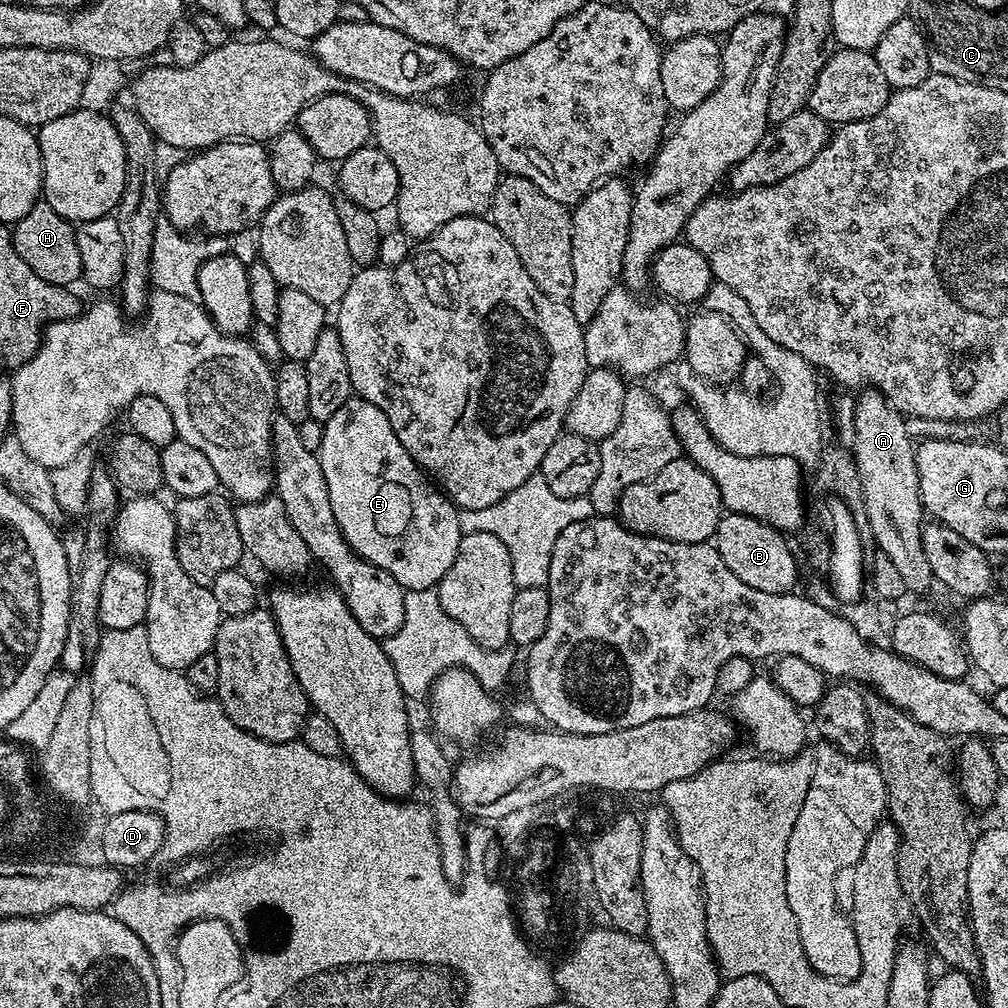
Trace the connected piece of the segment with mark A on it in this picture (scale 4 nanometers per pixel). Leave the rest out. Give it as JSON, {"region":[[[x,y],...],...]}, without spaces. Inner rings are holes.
{"region":[[[864,390],[856,400],[856,409],[852,412],[852,444],[850,451],[852,459],[858,466],[858,478],[862,478],[862,494],[866,506],[866,516],[870,518],[872,531],[871,543],[891,558],[895,568],[902,573],[902,582],[906,582],[908,592],[924,592],[933,587],[934,577],[930,570],[930,562],[926,562],[926,554],[922,550],[922,525],[926,520],[924,503],[920,500],[918,484],[918,464],[916,462],[916,444],[908,433],[909,421],[901,416],[899,410],[888,404],[887,398],[881,392]]]}

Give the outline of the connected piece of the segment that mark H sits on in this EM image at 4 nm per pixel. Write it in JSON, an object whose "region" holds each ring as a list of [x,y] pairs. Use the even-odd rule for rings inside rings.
{"region":[[[38,202],[22,219],[16,221],[10,228],[12,245],[18,250],[18,258],[51,284],[65,286],[75,285],[75,280],[81,279],[82,258],[78,255],[78,242],[73,221],[62,218],[58,210],[51,208],[47,202]]]}

